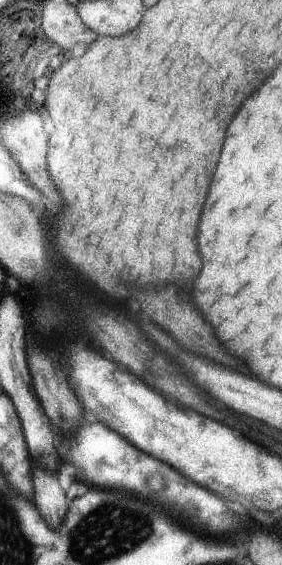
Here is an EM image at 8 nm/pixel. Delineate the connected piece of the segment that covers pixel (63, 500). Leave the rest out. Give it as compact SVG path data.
M33 464L33 504L37 506L43 518L51 527L59 529L66 518L70 504L66 492L59 486L58 476L45 472Z

